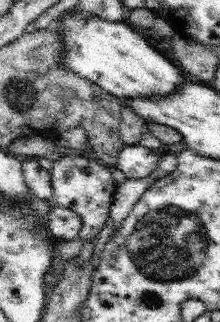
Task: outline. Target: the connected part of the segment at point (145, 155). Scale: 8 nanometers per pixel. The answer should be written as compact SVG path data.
M125 145L118 156L116 168L127 178L141 179L157 169L159 154L159 151L149 150L143 145Z

